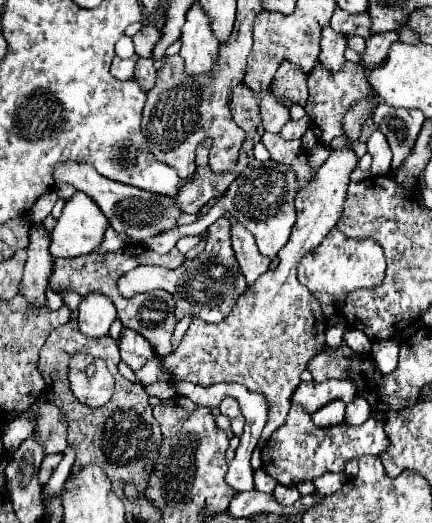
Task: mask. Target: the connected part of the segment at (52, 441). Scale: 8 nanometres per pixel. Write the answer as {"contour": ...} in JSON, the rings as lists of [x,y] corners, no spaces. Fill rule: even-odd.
{"contour":[[[43,402],[37,418],[35,430],[39,432],[39,442],[43,442],[45,452],[63,452],[67,448],[67,418],[51,402]]]}

